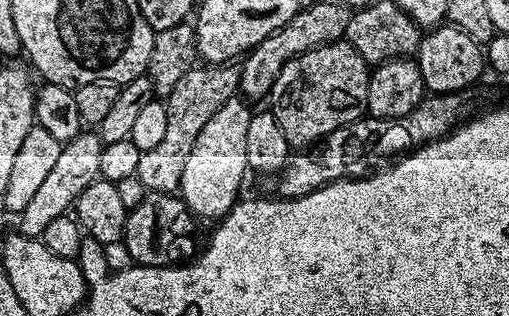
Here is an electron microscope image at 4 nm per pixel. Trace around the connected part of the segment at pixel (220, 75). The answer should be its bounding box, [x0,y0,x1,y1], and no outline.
[134,64,240,195]

